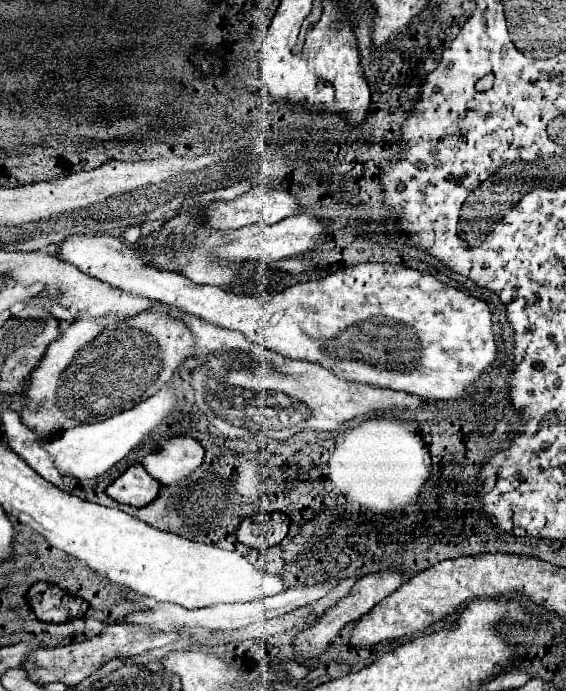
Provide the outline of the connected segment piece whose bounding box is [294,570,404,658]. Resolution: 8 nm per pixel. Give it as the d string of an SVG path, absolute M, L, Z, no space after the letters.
M382 570L382 572L374 572L374 574L366 574L362 576L354 586L352 590L348 592L348 596L344 596L342 600L338 600L338 604L334 608L328 608L320 618L318 622L308 628L308 630L302 630L298 636L296 636L296 652L302 654L302 656L318 656L320 652L324 652L328 648L328 644L334 640L334 636L348 624L348 622L356 622L358 618L362 618L364 614L368 614L376 604L380 604L386 596L390 596L394 590L398 590L404 582L404 574L400 570Z

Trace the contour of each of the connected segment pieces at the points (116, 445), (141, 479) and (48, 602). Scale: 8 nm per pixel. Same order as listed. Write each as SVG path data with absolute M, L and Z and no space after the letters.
M170 388L158 390L148 400L136 404L130 410L114 414L102 422L94 424L80 424L76 428L64 430L58 438L46 440L44 448L52 454L54 464L58 466L60 474L74 476L78 480L90 480L104 472L108 472L116 462L128 456L138 444L142 444L150 434L178 408L178 398Z
M134 464L130 466L120 478L116 478L106 494L110 498L114 498L120 504L128 504L128 506L136 506L142 508L146 504L150 504L160 492L160 482L154 480L142 464Z
M50 582L32 584L27 600L38 620L54 624L64 624L82 618L88 610L88 602L60 590L56 584Z

